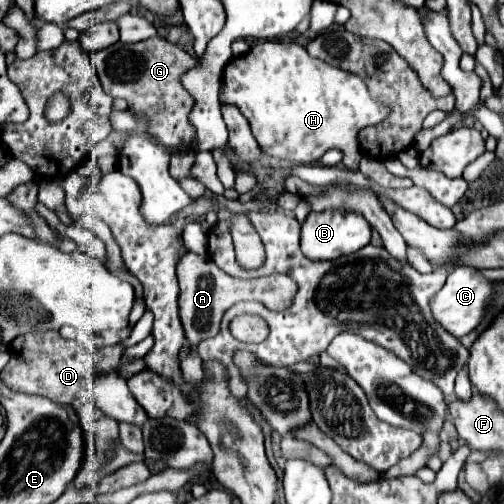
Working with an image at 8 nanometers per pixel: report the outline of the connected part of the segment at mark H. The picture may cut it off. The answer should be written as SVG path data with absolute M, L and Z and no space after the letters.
M273 40L259 42L247 54L233 56L229 60L223 70L223 90L219 100L223 106L237 106L237 110L247 118L251 132L265 154L289 160L293 164L315 164L329 148L337 148L343 152L342 163L353 172L359 170L361 160L357 132L365 126L379 124L389 114L389 108L377 104L377 100L369 96L369 90L365 88L365 82L361 82L359 76L323 64L323 60L309 56L305 48L297 42Z

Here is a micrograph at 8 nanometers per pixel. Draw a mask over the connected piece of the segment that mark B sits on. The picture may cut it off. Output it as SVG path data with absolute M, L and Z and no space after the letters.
M347 210L333 212L311 212L301 224L301 252L311 260L333 260L347 254L353 254L369 244L371 226L363 220L361 214Z

